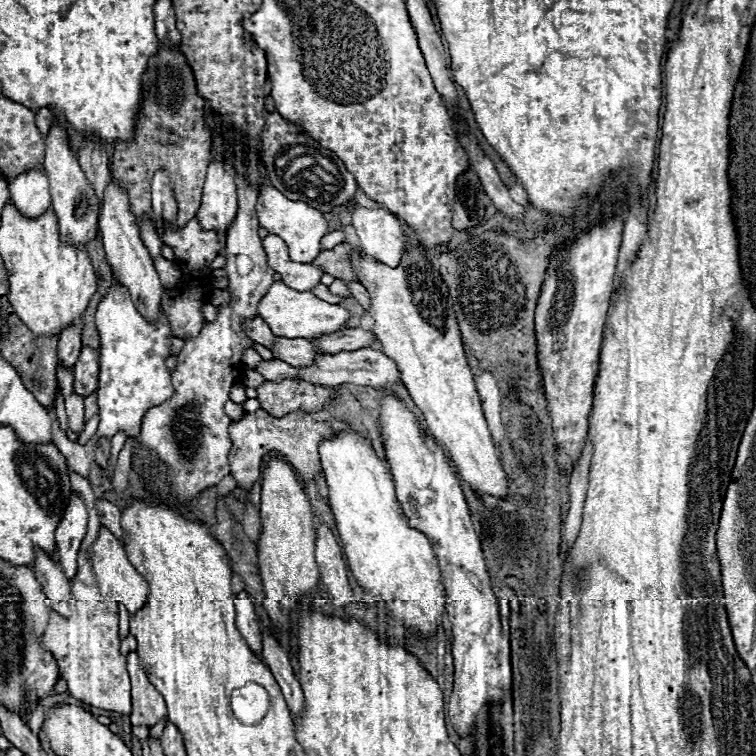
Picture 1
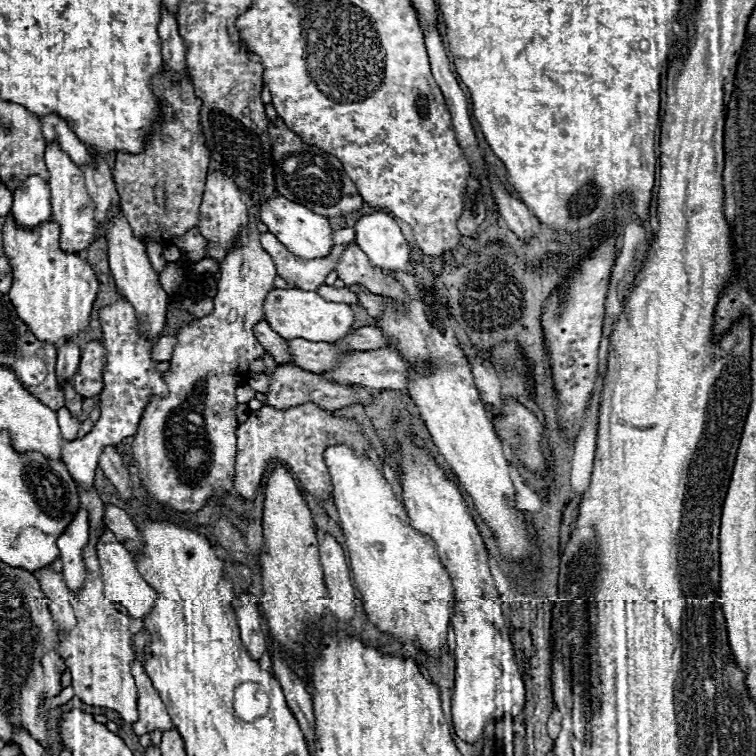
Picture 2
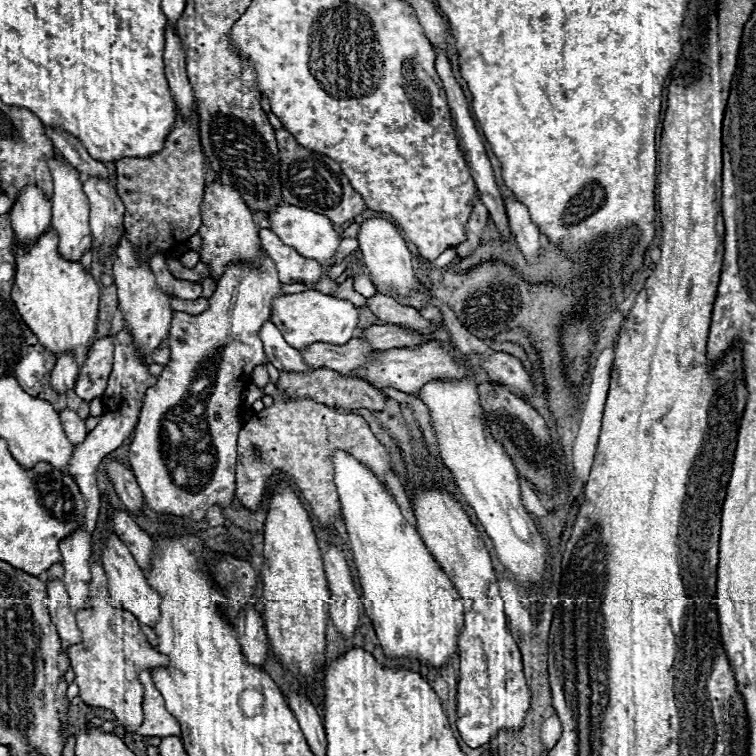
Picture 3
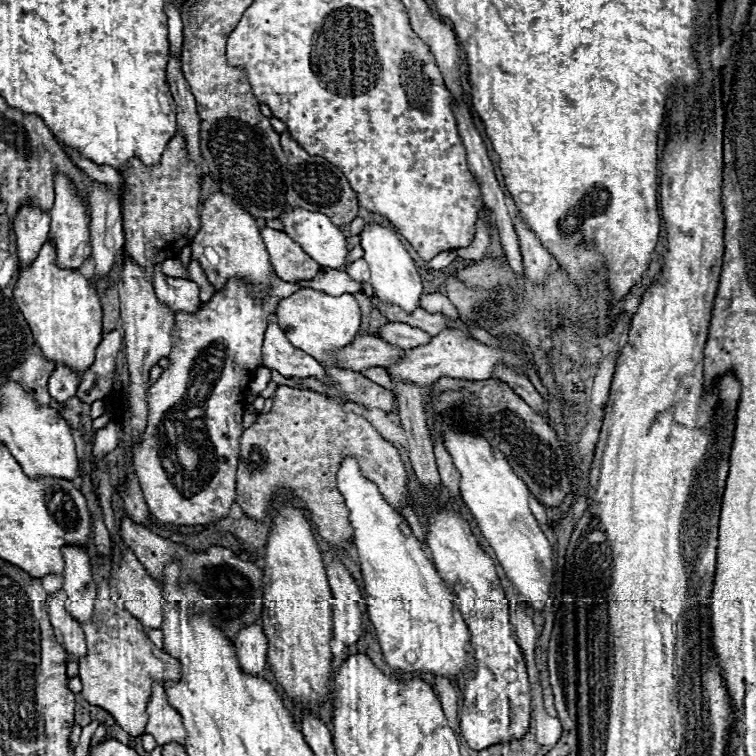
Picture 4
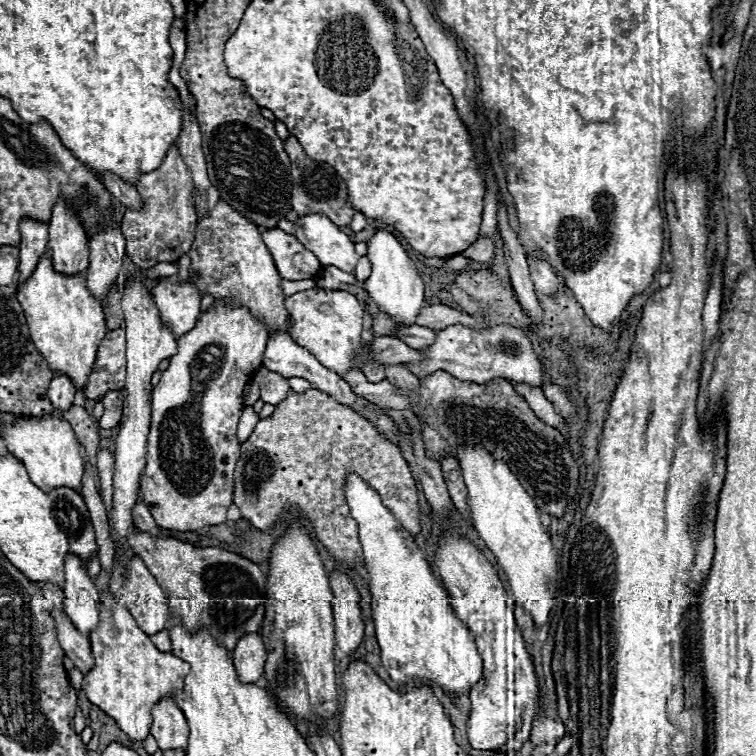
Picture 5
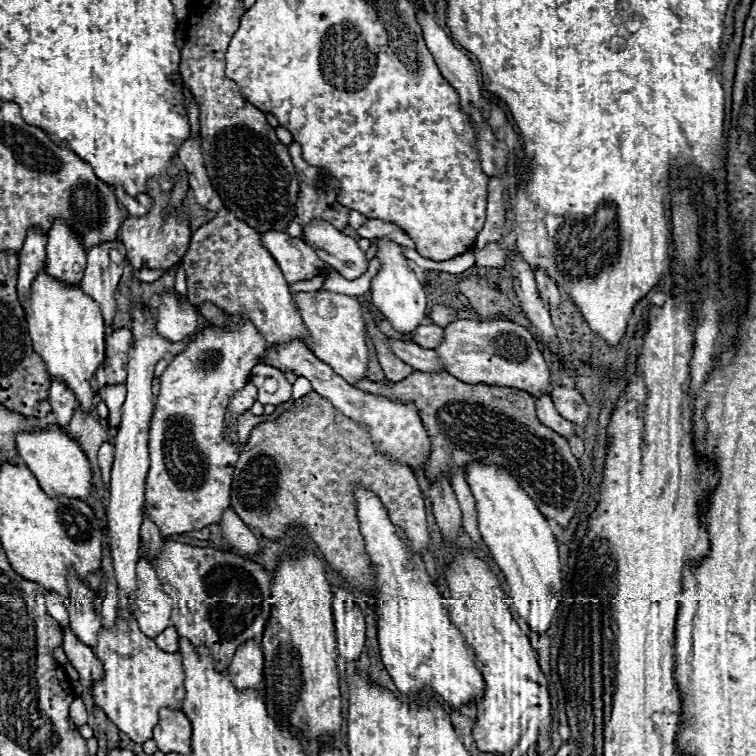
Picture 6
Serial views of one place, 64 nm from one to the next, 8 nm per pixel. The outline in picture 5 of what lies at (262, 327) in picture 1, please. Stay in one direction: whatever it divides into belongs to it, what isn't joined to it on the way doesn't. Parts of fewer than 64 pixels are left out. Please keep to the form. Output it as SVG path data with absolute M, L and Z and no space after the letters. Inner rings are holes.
M276 332L274 336L268 338L266 352L264 352L264 362L262 362L262 364L264 364L268 370L280 372L284 378L304 378L304 380L308 380L316 390L328 394L328 396L334 398L338 404L342 404L342 406L346 406L346 408L350 408L350 410L354 410L354 412L360 412L360 414L362 414L366 420L370 420L372 424L374 424L374 422L378 420L378 416L382 416L382 414L386 414L386 416L392 418L392 410L386 410L386 408L382 408L382 406L378 406L378 404L374 404L374 402L368 402L368 400L356 396L356 394L352 392L352 388L348 386L348 382L344 382L336 372L332 372L332 370L328 370L326 366L322 366L306 348L302 348L300 344L296 344L296 342L290 338L290 334L286 334L286 332Z

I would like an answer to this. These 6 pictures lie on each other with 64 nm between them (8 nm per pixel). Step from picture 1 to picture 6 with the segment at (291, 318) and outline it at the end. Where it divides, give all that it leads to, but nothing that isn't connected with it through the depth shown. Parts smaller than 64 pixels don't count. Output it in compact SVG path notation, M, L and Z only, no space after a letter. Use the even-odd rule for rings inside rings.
M318 290L318 292L306 292L306 294L300 292L294 296L294 302L298 306L298 312L302 314L306 328L312 334L312 340L310 340L312 352L322 362L332 366L332 370L336 370L336 374L340 374L348 384L366 380L370 354L368 354L368 346L366 346L364 320L360 318L358 300L352 296Z

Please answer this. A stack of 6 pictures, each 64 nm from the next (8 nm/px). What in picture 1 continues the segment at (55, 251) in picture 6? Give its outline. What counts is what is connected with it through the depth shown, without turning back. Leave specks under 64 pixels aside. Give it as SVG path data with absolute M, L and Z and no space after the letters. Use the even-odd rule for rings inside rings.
M56 118L56 120L58 120L58 124L52 126L52 130L46 138L46 160L44 160L44 168L46 168L46 174L50 180L52 210L58 216L62 242L72 244L72 246L84 246L86 242L96 238L100 206L98 206L98 198L92 194L92 186L88 186L88 180L78 164L78 158L68 148L66 124L62 124L60 118Z

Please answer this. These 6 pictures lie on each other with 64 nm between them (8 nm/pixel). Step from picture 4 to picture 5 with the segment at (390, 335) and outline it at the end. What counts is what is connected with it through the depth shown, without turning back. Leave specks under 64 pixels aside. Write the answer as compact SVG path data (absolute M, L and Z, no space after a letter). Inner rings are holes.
M408 326L408 328L396 328L396 338L406 342L412 348L428 348L436 340L436 330L426 326Z

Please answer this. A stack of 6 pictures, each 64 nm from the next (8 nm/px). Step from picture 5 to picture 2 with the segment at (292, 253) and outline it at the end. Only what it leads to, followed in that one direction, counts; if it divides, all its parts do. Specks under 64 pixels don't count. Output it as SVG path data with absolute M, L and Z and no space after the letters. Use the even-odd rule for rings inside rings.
M270 232L260 234L260 244L272 256L274 264L278 264L278 276L284 278L290 286L300 290L318 290L324 284L324 278L336 268L342 252L348 244L338 244L332 248L330 256L316 260L300 260L288 248L278 242L278 238Z

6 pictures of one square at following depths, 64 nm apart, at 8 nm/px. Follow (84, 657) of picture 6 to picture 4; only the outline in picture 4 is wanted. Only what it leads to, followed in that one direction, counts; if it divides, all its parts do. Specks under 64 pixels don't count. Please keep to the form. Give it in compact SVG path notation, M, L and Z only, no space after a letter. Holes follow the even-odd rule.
M64 592L48 600L48 616L56 632L56 640L70 654L70 658L80 660L86 656L86 640L80 624L64 610Z

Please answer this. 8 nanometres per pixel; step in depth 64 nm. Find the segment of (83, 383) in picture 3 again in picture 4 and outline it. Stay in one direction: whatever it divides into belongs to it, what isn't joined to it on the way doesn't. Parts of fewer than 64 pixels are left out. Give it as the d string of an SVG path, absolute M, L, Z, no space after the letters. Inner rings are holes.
M112 330L102 338L100 346L96 348L94 364L80 378L76 396L82 402L92 404L96 400L102 400L112 390L114 380L118 378L116 376L116 360L120 356L122 342L124 342L124 334L120 330Z

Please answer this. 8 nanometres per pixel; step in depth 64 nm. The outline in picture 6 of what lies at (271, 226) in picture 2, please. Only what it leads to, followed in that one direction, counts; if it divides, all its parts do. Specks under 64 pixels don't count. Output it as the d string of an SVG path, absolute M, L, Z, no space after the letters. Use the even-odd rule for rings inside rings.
M310 222L304 228L304 242L348 280L360 278L368 268L366 252L360 250L358 242L350 236L344 236L328 222Z

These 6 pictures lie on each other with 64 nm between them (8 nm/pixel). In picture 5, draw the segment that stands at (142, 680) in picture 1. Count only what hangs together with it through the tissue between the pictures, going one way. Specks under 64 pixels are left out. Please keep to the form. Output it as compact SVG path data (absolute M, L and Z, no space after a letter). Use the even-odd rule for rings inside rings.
M162 700L152 710L152 736L156 738L160 750L182 750L188 744L188 724L182 710L174 700Z

